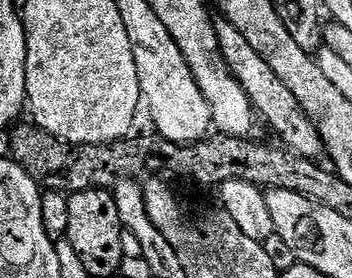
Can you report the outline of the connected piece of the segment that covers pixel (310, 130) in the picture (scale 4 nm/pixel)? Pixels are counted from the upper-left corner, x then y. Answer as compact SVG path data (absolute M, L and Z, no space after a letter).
M226 18L215 20L215 33L223 60L226 61L231 73L235 75L240 86L245 90L245 94L250 98L258 115L262 119L264 116L268 120L270 126L283 139L280 141L291 151L310 160L318 161L319 155L322 157L325 152L323 138L317 126L297 102L297 98L293 98L289 86L285 86L285 82L281 82L281 78L277 78L277 74L273 74L273 66L269 66L269 62L265 62L265 58L261 58L261 54L257 54L257 50L253 50L253 46L249 46L245 34L241 34L241 30Z

